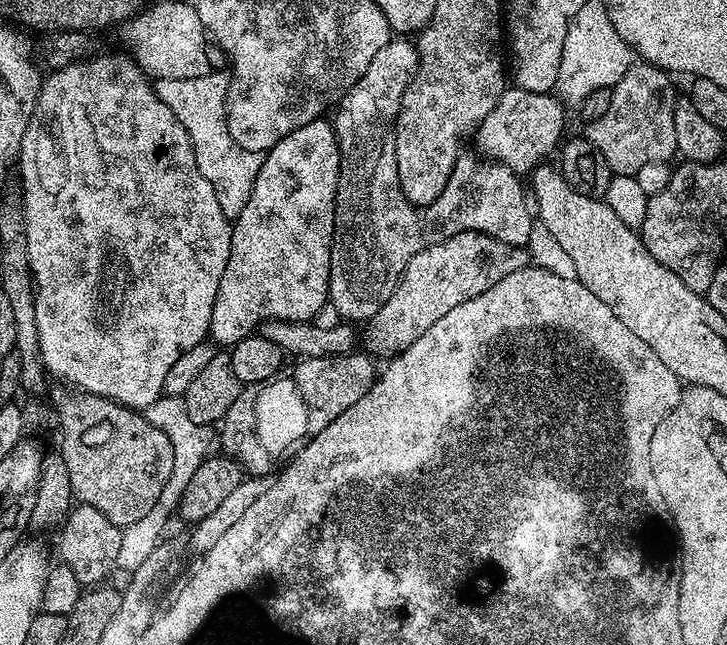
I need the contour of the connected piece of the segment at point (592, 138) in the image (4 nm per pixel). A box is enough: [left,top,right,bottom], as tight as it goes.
[586,62,677,176]

